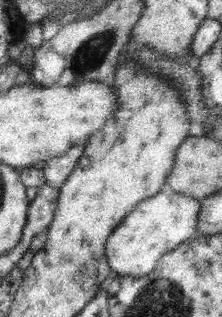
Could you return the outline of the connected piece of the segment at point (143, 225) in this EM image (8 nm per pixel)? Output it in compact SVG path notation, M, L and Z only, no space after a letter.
M158 193L155 197L149 198L148 200L144 200L142 203L138 204L138 207L132 211L123 221L123 224L120 225L118 229L114 233L112 233L111 237L107 239L107 260L110 261L111 269L117 275L122 276L136 276L142 277L150 275L150 273L154 272L156 266L159 264L160 258L168 252L171 252L173 249L180 247L184 242L196 237L198 234L198 229L200 229L200 211L204 207L203 201L200 201L198 198L191 197L188 194L180 194L180 193L173 193L172 195L168 196L166 193Z

